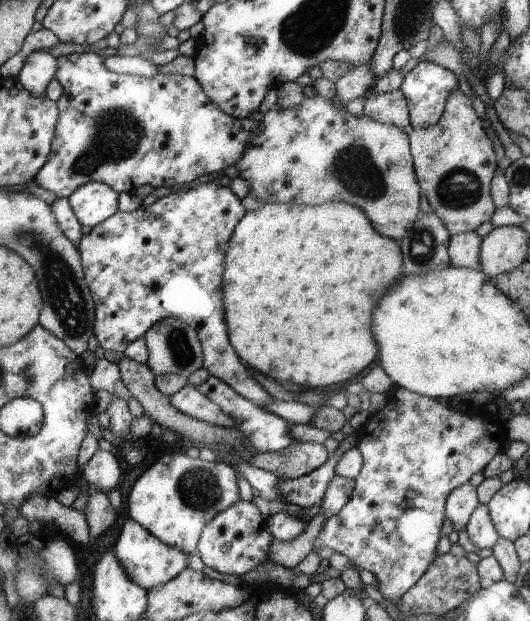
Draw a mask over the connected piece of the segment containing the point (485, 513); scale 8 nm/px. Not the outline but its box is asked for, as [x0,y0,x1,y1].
[466,504,500,550]

